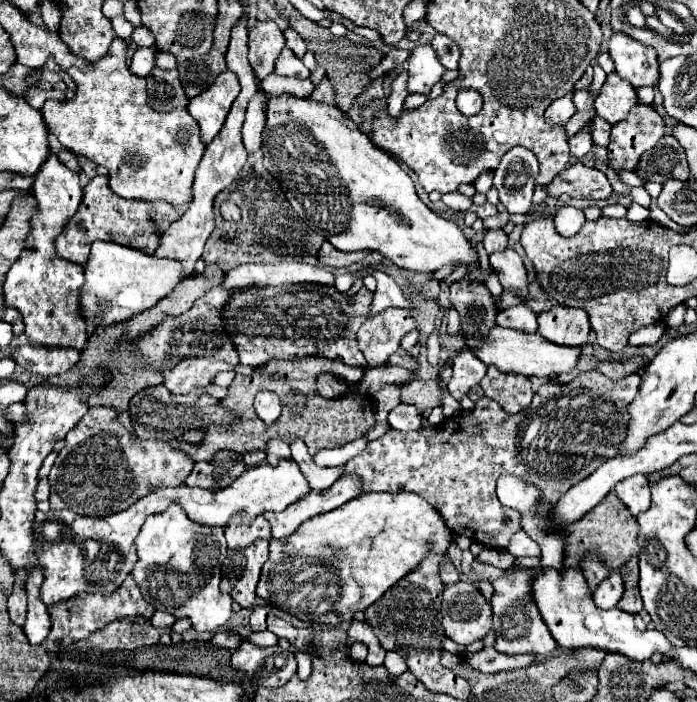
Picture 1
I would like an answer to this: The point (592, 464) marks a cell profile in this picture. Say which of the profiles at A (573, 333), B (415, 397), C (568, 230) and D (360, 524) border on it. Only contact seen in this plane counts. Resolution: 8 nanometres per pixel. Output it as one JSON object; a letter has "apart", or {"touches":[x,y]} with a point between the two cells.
{"A":"apart","B":{"touches":[453,414]},"C":"apart","D":{"touches":[421,498]}}

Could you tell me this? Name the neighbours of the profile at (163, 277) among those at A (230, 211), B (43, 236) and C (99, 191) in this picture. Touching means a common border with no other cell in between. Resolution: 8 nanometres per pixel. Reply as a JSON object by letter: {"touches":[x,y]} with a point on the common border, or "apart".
{"A":"apart","B":{"touches":[79,295]},"C":{"touches":[119,244]}}

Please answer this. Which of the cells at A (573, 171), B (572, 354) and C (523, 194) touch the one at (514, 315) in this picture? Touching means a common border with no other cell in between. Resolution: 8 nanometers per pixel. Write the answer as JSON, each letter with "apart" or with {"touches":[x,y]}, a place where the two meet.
{"A":"apart","B":{"touches":[515,329]},"C":"apart"}

